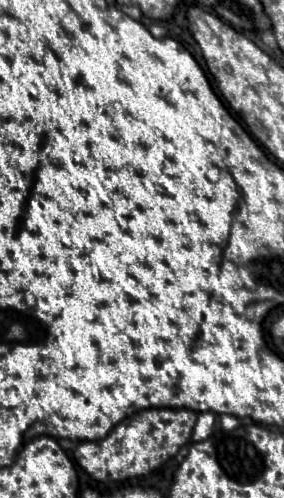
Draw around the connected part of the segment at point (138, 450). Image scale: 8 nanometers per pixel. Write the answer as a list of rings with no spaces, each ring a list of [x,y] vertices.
[[[147,408],[119,422],[109,436],[97,442],[79,442],[73,458],[95,480],[127,480],[145,476],[167,462],[191,440],[197,414],[187,408]]]

